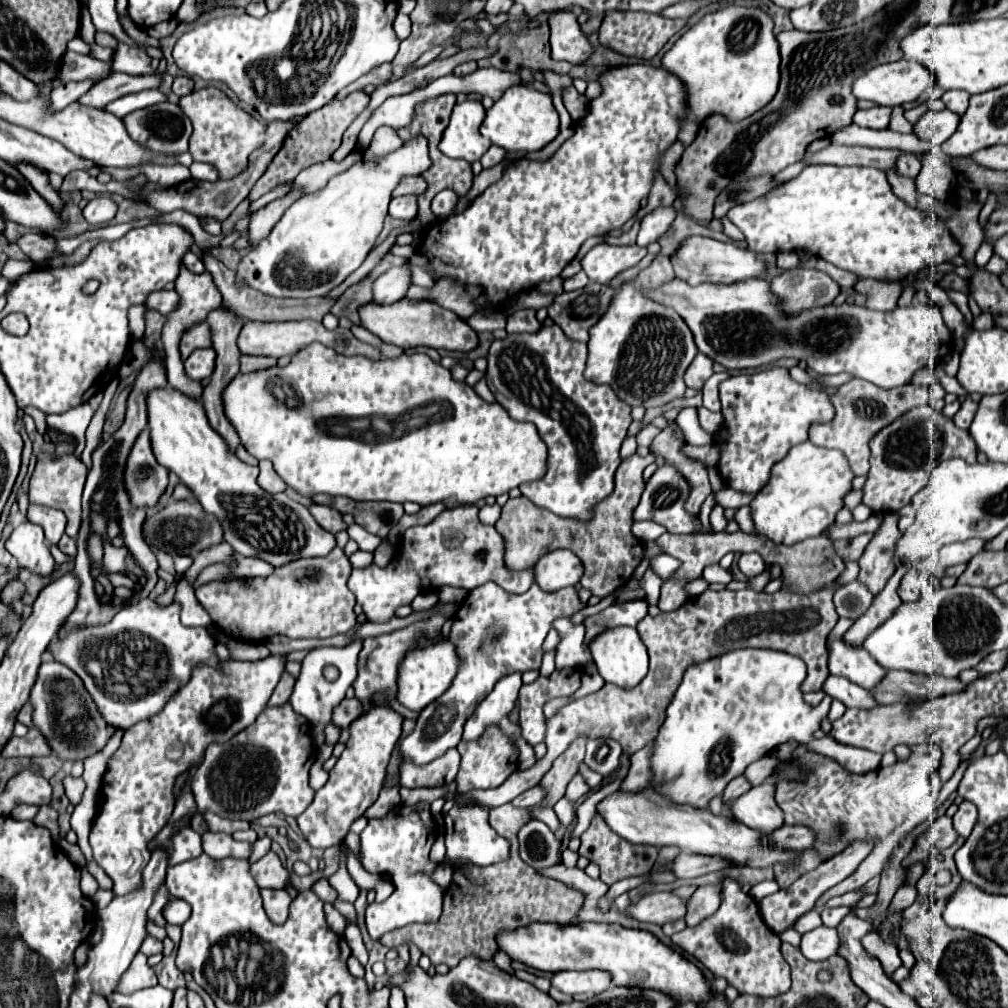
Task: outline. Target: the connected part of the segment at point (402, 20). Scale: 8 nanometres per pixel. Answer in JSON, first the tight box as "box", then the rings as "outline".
{"box":[393,13,411,39],"outline":[[[398,13],[393,23],[393,29],[400,39],[404,39],[411,31],[411,21],[408,19],[408,15]]]}

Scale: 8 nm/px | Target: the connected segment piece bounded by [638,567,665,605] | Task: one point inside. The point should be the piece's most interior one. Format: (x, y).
(651, 583)

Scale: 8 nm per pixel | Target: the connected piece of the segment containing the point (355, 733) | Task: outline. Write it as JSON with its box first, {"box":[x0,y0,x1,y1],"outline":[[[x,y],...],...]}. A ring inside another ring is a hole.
{"box":[296,707,404,849],"outline":[[[372,707],[370,713],[358,717],[348,729],[350,739],[346,743],[344,753],[338,763],[330,771],[328,783],[316,791],[314,801],[306,807],[306,811],[296,819],[302,829],[304,839],[316,849],[328,849],[332,845],[342,845],[346,833],[354,819],[364,815],[364,811],[376,801],[390,761],[390,753],[394,743],[402,733],[404,717],[390,707]]]}

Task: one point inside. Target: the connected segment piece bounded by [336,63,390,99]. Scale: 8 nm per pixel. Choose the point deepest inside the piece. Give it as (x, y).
(378, 75)

